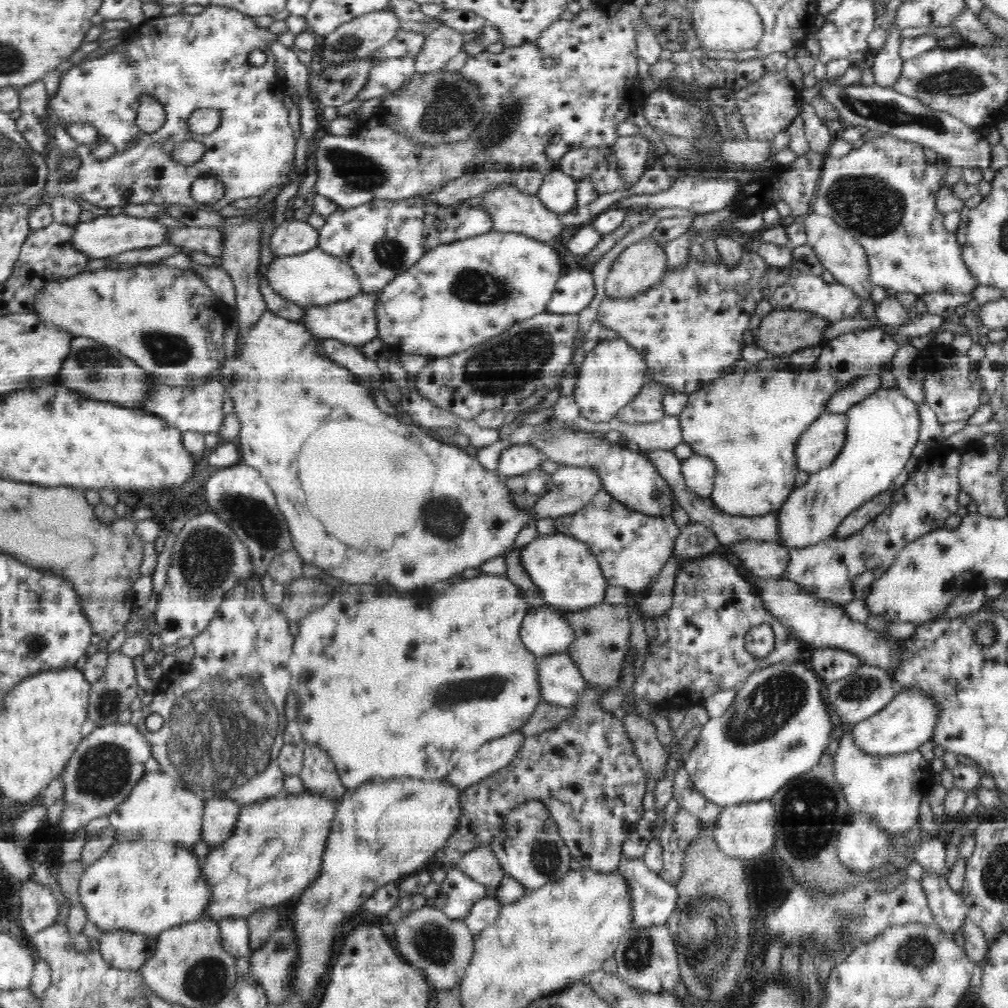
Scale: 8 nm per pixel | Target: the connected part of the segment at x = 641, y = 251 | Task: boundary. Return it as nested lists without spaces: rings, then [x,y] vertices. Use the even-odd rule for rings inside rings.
[[[643,238],[628,246],[618,256],[609,269],[605,280],[605,296],[612,298],[634,298],[638,293],[648,290],[656,285],[664,276],[668,258],[663,246],[653,238]]]

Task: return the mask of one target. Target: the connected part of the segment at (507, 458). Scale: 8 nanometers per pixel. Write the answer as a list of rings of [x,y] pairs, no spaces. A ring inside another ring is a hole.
[[[510,445],[500,456],[498,474],[501,478],[524,476],[526,472],[540,470],[546,457],[532,445]]]

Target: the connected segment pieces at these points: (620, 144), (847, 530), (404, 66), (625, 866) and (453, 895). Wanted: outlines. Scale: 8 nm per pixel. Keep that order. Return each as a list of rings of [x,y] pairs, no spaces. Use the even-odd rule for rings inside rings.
[[[619,136],[612,148],[617,172],[628,186],[634,186],[651,162],[650,142],[642,136]]]
[[[889,489],[888,491],[882,492],[880,495],[874,496],[872,500],[864,503],[858,510],[850,512],[850,516],[844,518],[844,522],[840,522],[840,526],[836,528],[834,537],[844,538],[849,537],[856,532],[860,532],[864,529],[864,526],[868,526],[878,514],[884,512],[890,502],[892,502],[892,496],[894,496],[896,490]]]
[[[410,56],[380,59],[370,67],[368,80],[355,99],[365,101],[396,92],[414,73],[415,59]]]
[[[621,856],[618,873],[626,879],[632,893],[632,926],[634,928],[650,928],[652,925],[667,924],[668,919],[675,911],[678,902],[678,889],[670,884],[658,873],[654,873],[643,859]]]
[[[454,865],[447,870],[446,878],[439,884],[434,904],[442,909],[448,918],[463,920],[474,903],[484,897],[486,885],[464,874]]]

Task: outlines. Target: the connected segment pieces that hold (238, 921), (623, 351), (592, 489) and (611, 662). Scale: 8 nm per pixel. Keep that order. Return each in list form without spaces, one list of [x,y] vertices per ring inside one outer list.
[[[226,917],[219,920],[222,947],[236,959],[241,957],[251,958],[250,932],[247,920],[244,917]]]
[[[622,337],[597,342],[593,350],[585,354],[576,376],[573,397],[580,407],[580,415],[592,422],[612,420],[640,392],[641,386],[650,380],[649,373],[647,361]]]
[[[563,465],[551,475],[545,488],[546,494],[533,506],[536,521],[576,514],[603,489],[594,468]]]
[[[602,602],[585,611],[568,613],[566,619],[574,629],[574,642],[566,648],[566,652],[584,675],[587,684],[600,686],[602,690],[616,688],[622,681],[623,665],[630,648],[630,614],[627,605]]]

